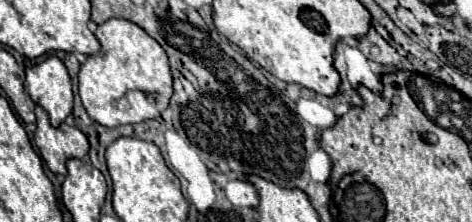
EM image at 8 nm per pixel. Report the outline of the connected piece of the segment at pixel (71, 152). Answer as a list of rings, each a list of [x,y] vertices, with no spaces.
[[[35,106],[37,130],[35,130],[35,146],[41,152],[47,168],[53,174],[65,174],[65,162],[69,158],[85,158],[89,152],[87,136],[73,124],[63,122],[61,126],[51,126],[49,116],[41,106]]]

